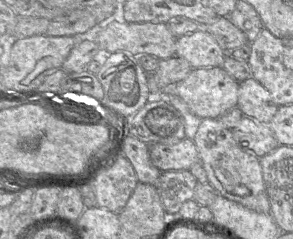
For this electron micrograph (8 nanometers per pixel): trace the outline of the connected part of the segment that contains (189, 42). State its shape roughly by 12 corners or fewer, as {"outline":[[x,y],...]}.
{"outline":[[197,30],[176,40],[193,69],[222,67],[227,53]]}

